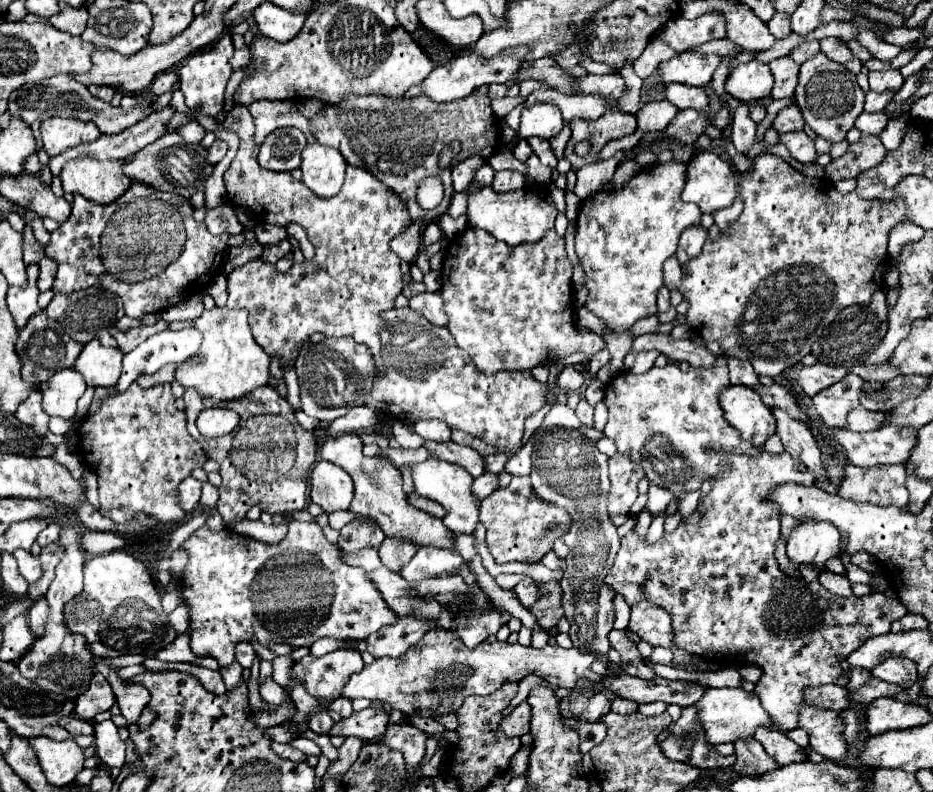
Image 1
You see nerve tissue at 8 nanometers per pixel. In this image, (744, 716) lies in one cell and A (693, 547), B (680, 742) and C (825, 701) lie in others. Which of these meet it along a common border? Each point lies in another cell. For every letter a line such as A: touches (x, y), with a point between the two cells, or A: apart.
A: touches (763, 707)
B: touches (700, 727)
C: apart

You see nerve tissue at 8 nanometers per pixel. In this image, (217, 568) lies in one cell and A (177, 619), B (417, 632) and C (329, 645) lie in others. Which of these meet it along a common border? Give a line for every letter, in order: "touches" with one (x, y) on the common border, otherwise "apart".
A: touches (188, 612)
B: touches (381, 627)
C: touches (329, 637)

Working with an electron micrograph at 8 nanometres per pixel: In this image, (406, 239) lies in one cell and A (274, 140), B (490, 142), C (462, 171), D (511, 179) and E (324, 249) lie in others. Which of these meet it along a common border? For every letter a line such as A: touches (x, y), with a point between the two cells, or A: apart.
A: apart
B: touches (419, 221)
C: apart
D: apart
E: touches (396, 237)

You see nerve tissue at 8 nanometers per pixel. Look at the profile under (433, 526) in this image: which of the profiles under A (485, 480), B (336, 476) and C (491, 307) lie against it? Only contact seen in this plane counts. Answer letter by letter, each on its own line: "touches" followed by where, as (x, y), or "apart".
A: apart
B: touches (347, 473)
C: apart

